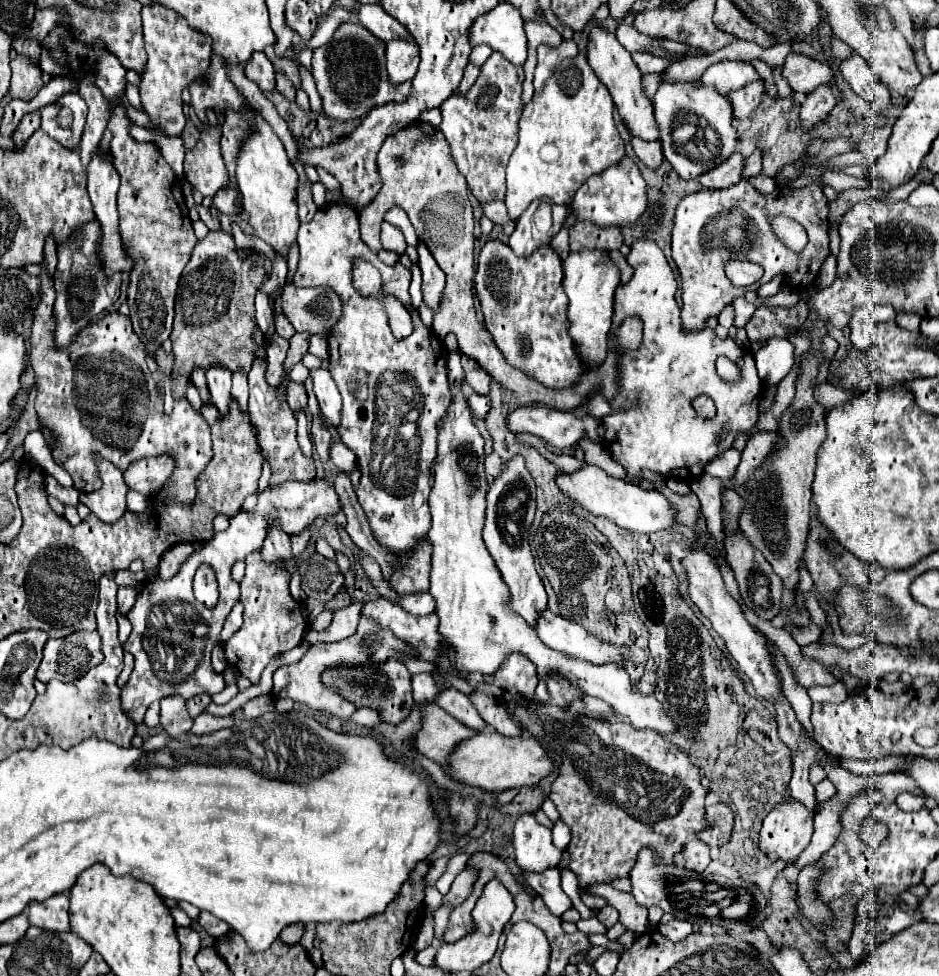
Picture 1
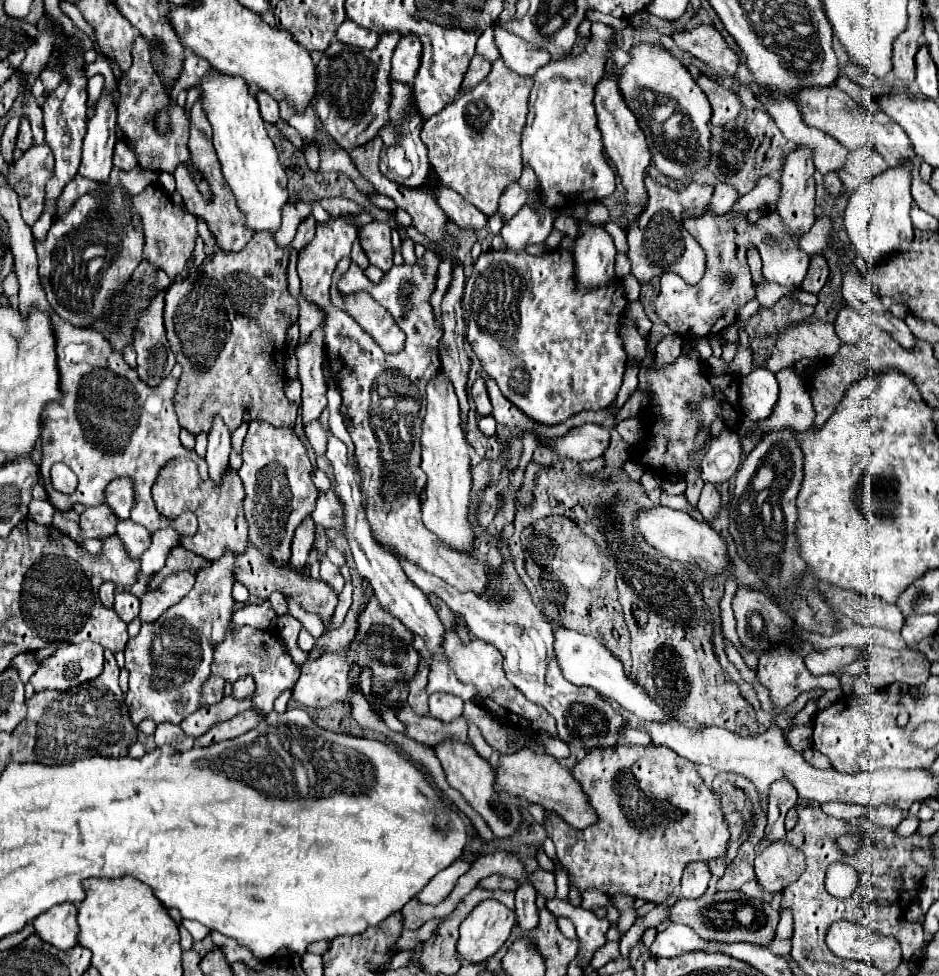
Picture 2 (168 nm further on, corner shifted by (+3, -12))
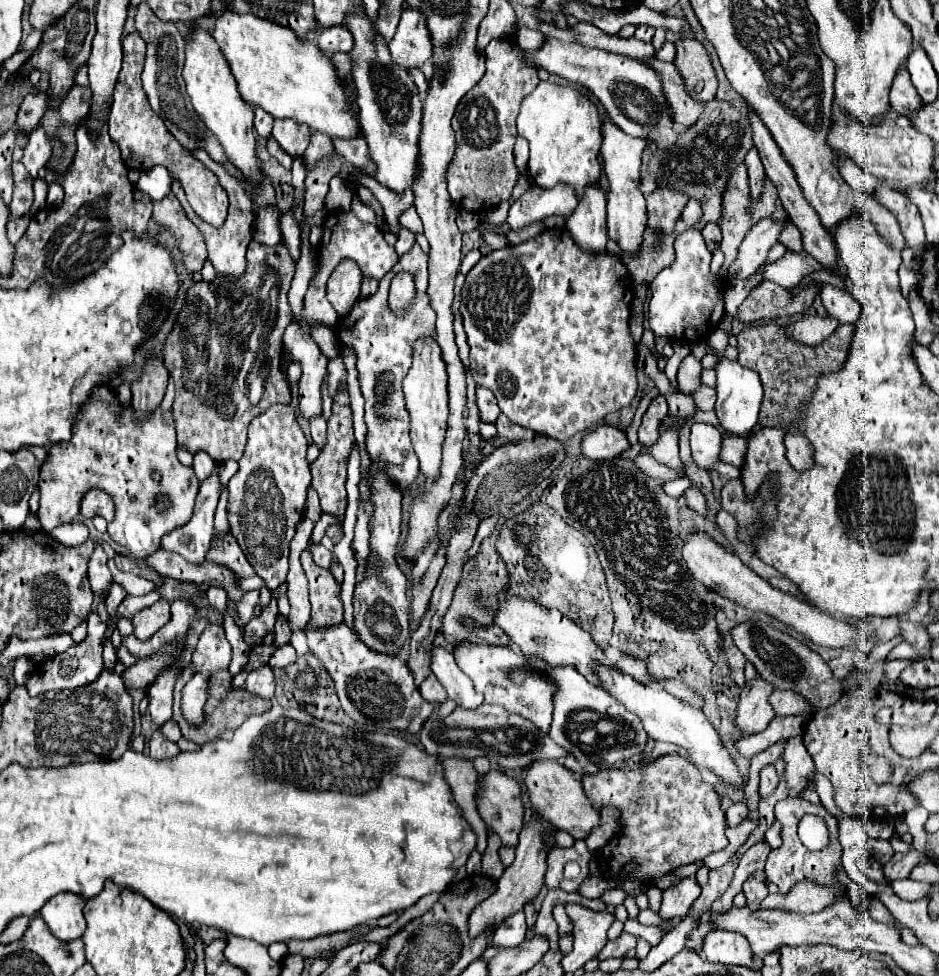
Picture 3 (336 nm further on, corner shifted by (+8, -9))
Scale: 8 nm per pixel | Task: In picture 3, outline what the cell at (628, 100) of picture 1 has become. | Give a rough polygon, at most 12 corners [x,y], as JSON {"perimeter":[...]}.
{"perimeter":[[601,125],[609,173],[607,231],[637,253],[647,221],[641,157],[647,143]]}

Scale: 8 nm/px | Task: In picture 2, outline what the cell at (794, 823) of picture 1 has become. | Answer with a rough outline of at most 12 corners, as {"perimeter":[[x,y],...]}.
{"perimeter":[[780,840],[756,856],[766,892],[782,892],[804,872],[802,852]]}

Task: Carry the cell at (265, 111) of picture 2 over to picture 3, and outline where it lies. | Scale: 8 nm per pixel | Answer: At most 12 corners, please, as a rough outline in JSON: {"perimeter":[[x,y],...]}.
{"perimeter":[[255,109],[255,129],[267,139],[273,129],[273,117]]}

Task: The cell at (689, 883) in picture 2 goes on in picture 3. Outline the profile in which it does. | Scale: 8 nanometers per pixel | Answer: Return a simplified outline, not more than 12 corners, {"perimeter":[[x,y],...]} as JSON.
{"perimeter":[[695,877],[665,889],[659,915],[665,921],[687,915],[701,893]]}

